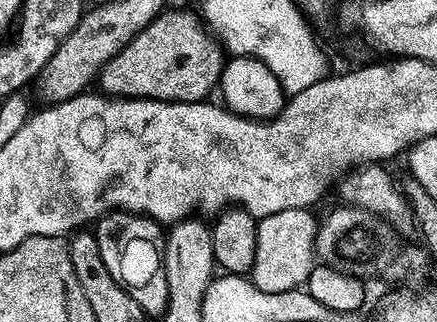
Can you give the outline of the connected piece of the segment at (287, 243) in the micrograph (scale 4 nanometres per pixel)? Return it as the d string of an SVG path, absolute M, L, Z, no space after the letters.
M310 208L291 209L284 210L281 213L269 214L267 217L258 220L257 235L256 235L256 260L253 262L253 270L251 272L251 280L256 287L269 293L279 293L283 291L289 291L304 286L310 277L313 269L317 265L316 258L316 241L317 241L317 224L319 222L318 216L313 215L313 211Z

